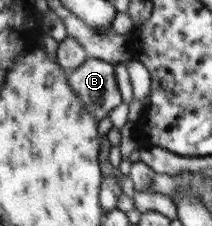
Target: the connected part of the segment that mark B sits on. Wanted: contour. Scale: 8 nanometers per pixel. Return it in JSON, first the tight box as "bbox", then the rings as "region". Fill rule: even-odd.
{"bbox":[68,57,123,123],"region":[[[87,57],[87,59],[76,69],[68,74],[68,82],[76,96],[83,102],[83,107],[99,123],[111,110],[123,103],[114,65],[102,59]]]}

